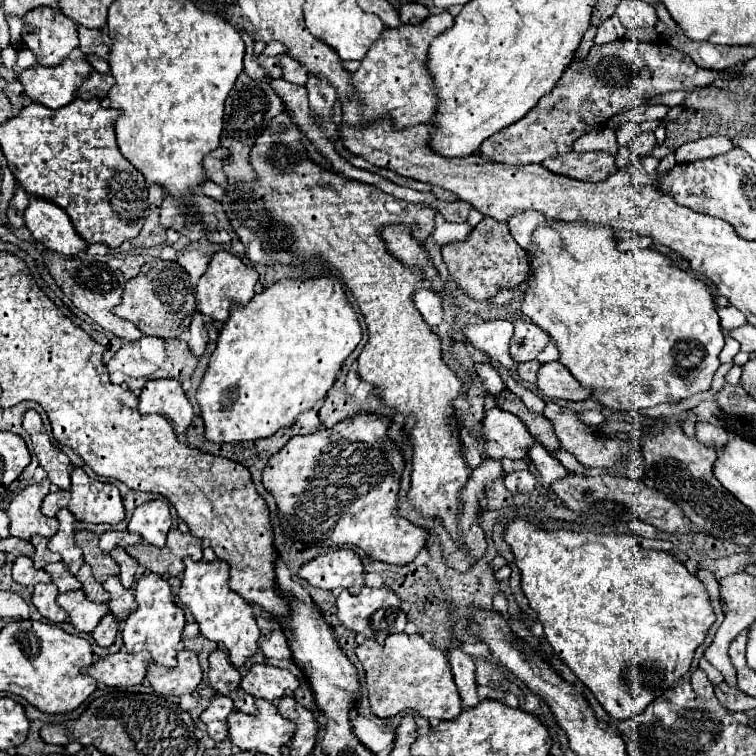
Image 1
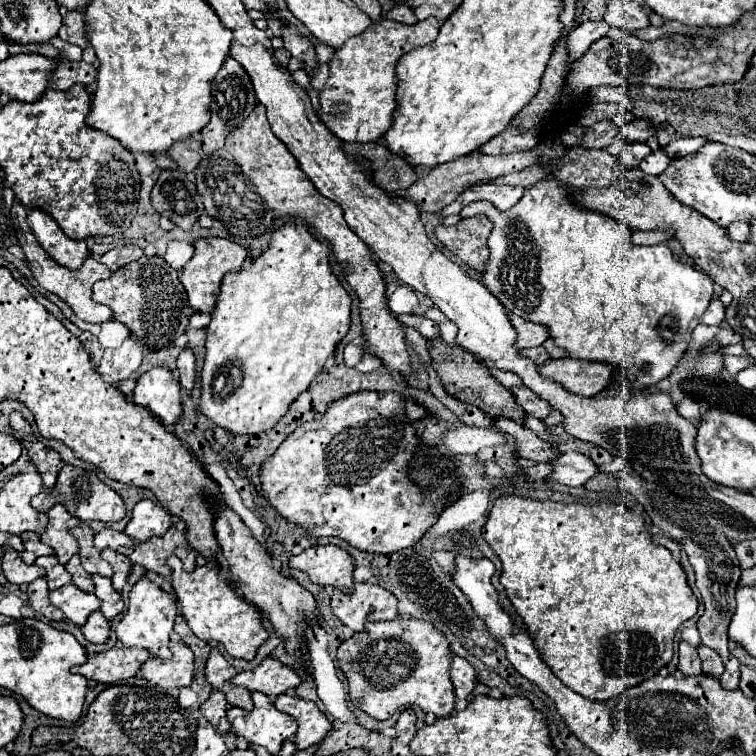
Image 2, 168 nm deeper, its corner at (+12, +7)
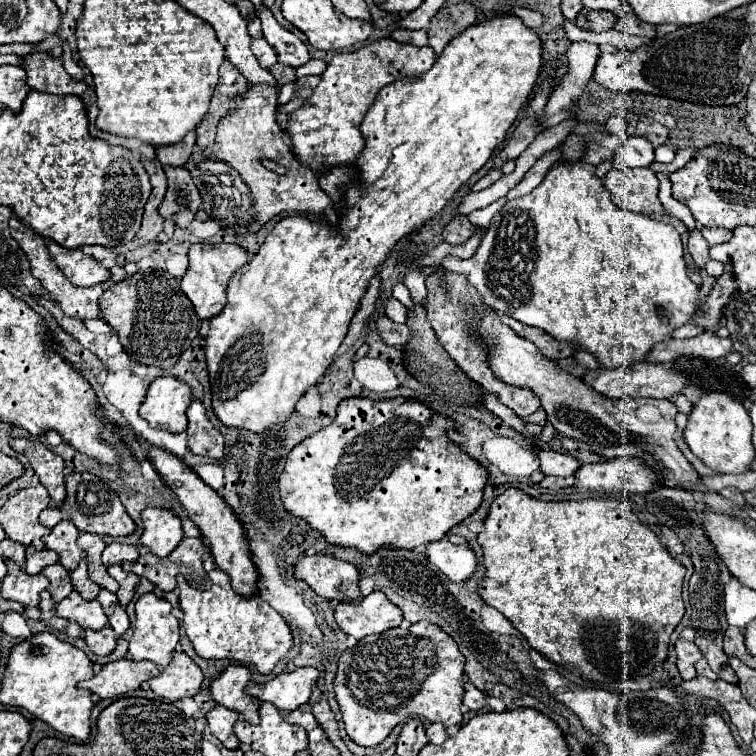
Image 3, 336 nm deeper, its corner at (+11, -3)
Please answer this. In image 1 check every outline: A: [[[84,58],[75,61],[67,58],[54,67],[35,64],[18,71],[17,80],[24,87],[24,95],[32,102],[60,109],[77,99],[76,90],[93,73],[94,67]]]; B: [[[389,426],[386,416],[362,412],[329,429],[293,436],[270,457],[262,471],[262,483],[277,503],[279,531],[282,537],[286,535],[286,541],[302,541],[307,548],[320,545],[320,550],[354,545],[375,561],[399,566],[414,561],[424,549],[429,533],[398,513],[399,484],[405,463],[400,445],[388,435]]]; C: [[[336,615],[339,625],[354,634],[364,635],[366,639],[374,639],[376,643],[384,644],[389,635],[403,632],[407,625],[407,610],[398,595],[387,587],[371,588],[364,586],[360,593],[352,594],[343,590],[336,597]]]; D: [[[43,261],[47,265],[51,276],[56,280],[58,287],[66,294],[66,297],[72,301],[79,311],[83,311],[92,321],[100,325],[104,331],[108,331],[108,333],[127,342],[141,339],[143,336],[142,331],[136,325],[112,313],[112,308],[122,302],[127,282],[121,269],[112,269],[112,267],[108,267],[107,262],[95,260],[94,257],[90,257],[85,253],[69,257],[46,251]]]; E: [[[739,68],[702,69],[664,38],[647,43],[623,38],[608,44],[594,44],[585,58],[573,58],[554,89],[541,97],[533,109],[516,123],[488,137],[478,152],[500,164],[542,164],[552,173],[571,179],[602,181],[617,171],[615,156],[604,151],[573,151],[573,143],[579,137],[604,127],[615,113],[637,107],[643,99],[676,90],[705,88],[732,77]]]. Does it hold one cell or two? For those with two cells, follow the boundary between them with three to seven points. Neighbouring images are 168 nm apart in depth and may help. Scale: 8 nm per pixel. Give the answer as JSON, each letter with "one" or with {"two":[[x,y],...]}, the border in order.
{"A":"one","B":"one","C":"one","D":"one","E":{"two":[[572,150],[546,157],[540,163]]}}

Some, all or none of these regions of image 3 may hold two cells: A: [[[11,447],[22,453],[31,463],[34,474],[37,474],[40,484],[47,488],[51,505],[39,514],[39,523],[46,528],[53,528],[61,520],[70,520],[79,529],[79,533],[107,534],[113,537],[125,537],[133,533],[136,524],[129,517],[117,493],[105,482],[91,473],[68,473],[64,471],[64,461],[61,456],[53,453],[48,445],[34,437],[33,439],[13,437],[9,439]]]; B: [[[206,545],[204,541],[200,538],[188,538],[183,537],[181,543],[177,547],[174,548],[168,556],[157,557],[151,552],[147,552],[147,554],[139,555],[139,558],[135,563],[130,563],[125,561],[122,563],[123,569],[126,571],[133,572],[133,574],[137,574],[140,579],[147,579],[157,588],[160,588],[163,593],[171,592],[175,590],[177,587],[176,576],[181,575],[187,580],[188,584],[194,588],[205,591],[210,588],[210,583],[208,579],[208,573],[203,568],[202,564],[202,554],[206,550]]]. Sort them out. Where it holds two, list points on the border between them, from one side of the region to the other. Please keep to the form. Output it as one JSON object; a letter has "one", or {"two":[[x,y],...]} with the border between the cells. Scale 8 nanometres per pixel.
{"A":{"two":[[67,474],[63,478],[65,497],[58,506],[52,505]]},"B":"one"}

